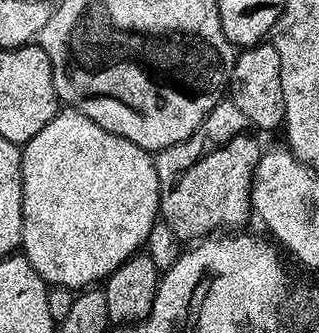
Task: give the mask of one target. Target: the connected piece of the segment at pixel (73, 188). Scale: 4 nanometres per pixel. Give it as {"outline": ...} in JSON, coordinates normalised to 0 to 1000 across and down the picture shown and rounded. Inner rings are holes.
{"outline":[[[191,324],[107,417],[94,417],[69,438],[63,465],[69,477],[69,682],[75,685],[75,721],[69,727],[72,769],[88,775],[91,790],[132,826],[154,859],[191,856],[229,874],[248,874],[298,859],[323,847],[395,778],[408,778],[426,760],[442,757],[445,739],[470,706],[473,685],[502,652],[502,553],[495,550],[495,514],[480,462],[467,450],[408,429],[408,417],[382,417],[295,369],[270,345],[257,345],[241,327]]]}

